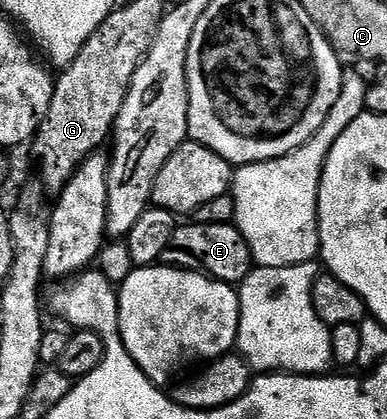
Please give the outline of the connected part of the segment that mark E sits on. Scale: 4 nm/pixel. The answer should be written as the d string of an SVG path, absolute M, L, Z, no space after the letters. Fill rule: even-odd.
M180 224L175 230L169 247L165 247L162 264L170 265L173 269L188 269L194 273L203 273L207 277L214 277L216 281L223 281L232 287L242 285L253 268L249 243L234 224Z

